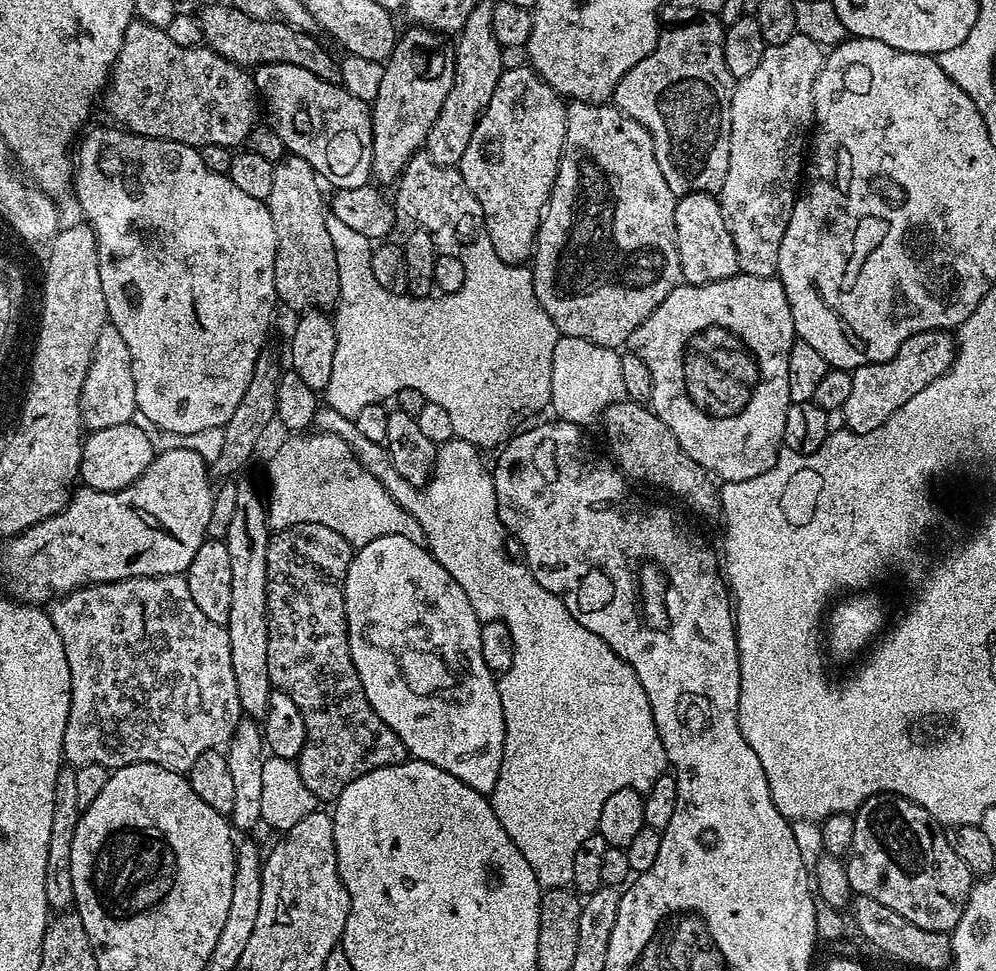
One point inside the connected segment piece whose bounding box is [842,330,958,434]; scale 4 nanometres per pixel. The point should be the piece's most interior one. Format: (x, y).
(878, 390)

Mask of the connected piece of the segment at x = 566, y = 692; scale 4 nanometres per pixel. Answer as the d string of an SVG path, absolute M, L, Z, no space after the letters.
M331 214L326 218L326 230L330 230L330 239L334 242L340 278L340 298L334 305L336 345L334 346L334 370L330 373L330 378L333 382L345 380L348 384L360 384L360 388L364 392L372 392L375 388L380 392L389 391L388 393L398 388L422 390L430 404L442 406L442 410L446 410L446 414L450 414L450 423L454 425L454 437L437 447L433 470L450 470L452 488L466 488L466 498L490 498L490 556L484 556L484 560L480 560L480 556L464 556L464 552L460 552L460 556L452 556L452 552L448 552L448 548L444 548L444 544L440 544L440 540L436 540L436 536L432 536L432 541L427 544L427 547L436 557L436 561L452 575L454 582L458 582L458 586L462 586L462 590L466 590L466 598L470 598L470 606L474 606L474 614L481 618L501 620L510 630L510 638L514 638L514 662L510 662L510 670L503 672L498 680L502 710L506 718L506 742L502 750L502 770L498 774L498 782L494 786L494 790L490 793L492 809L494 814L498 814L498 822L502 822L506 834L510 834L510 842L514 842L514 846L518 846L518 850L522 850L522 858L526 858L526 862L530 862L530 870L534 870L534 878L538 878L541 889L567 888L572 884L574 878L574 854L577 853L578 846L581 846L586 838L590 838L599 829L602 818L602 802L606 802L606 798L610 798L610 794L614 794L614 790L622 790L623 788L633 788L642 793L648 792L650 786L654 786L654 782L658 782L658 778L669 771L670 765L666 750L662 746L662 738L658 738L658 730L654 726L653 700L646 698L646 690L642 690L642 682L638 682L638 674L634 674L631 666L620 658L610 646L606 646L606 642L602 642L602 638L598 634L586 630L586 626L582 626L582 622L578 622L574 618L574 614L570 614L570 610L566 610L566 606L558 596L550 594L550 590L546 590L546 586L539 584L532 571L528 569L527 564L515 562L515 559L507 554L505 547L508 532L497 512L497 495L494 492L491 469L485 466L478 454L477 448L499 449L513 435L514 429L517 427L517 425L515 426L516 419L523 412L540 412L543 408L547 409L551 405L550 370L554 362L554 342L558 342L561 335L560 331L554 326L550 314L546 314L546 310L542 310L542 306L534 294L531 267L507 264L502 258L498 258L498 254L494 254L494 245L486 234L473 235L465 243L469 244L465 246L464 252L459 253L462 266L466 266L466 282L462 282L462 290L421 298L407 294L402 296L390 294L390 290L378 286L372 265L374 244L371 239L363 234L358 234L352 227L346 226L341 219Z

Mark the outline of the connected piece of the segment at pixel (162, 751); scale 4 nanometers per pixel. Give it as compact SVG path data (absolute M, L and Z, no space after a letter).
M183 575L139 576L109 584L86 584L73 592L63 593L52 606L50 615L54 630L58 630L62 650L66 650L66 662L70 662L70 714L66 718L64 735L64 760L69 765L101 764L106 769L115 770L127 764L161 764L164 768L187 770L198 754L206 754L206 750L215 748L223 749L230 742L242 713L238 686L234 686L234 666L230 663L228 630L225 625L210 622L210 618L198 610L194 598L190 598L190 586Z

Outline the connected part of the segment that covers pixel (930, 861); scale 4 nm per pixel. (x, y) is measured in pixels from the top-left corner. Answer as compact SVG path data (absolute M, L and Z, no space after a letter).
M879 792L876 796L866 798L866 802L862 802L862 806L856 809L854 813L854 842L851 850L848 851L846 863L850 886L856 896L874 898L874 902L882 902L882 906L890 906L890 910L896 911L897 914L902 914L902 918L906 918L906 922L914 922L914 926L922 926L922 930L930 930L931 932L951 933L952 929L958 926L958 918L962 918L962 910L966 906L968 895L972 893L974 883L972 871L966 866L966 862L962 862L962 858L958 858L954 846L950 846L947 831L937 827L932 815L922 806L918 806L901 796L896 796L893 792Z

